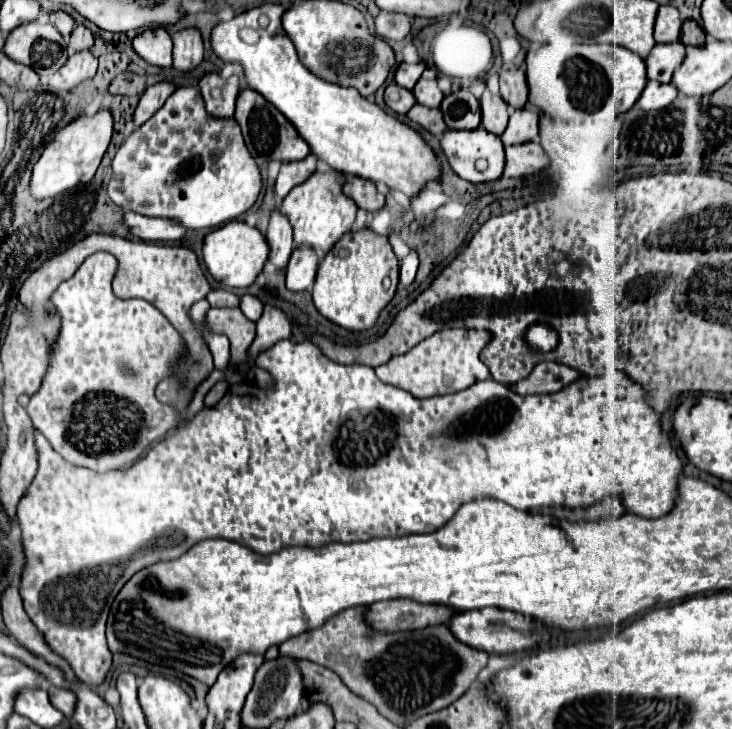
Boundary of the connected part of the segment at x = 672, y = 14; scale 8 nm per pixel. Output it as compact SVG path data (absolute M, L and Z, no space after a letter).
M662 5L658 9L658 17L656 17L656 27L654 27L654 39L656 43L674 43L680 39L680 27L682 27L682 19L676 7L670 5Z

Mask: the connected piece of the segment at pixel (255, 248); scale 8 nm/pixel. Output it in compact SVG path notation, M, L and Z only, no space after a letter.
M230 221L206 235L202 257L216 281L222 281L226 287L248 287L254 283L268 259L268 241L256 227L250 227L244 221Z

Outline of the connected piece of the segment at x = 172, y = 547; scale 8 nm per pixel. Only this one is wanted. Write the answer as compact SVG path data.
M278 341L276 345L268 347L266 351L260 351L256 355L258 367L270 371L274 377L272 389L260 389L252 383L240 383L230 385L226 395L214 405L204 407L186 427L180 427L174 431L174 435L168 435L166 439L158 441L140 461L136 461L128 469L116 469L106 473L96 473L84 467L74 467L66 459L62 459L48 439L36 431L36 449L38 449L38 473L30 485L28 495L24 495L18 503L18 525L22 529L22 545L24 545L24 571L20 581L20 597L24 601L24 609L36 629L42 633L44 641L52 651L72 667L72 671L78 675L78 679L90 687L102 685L110 667L112 667L112 653L106 645L106 617L110 611L110 605L118 591L124 587L124 583L138 573L144 567L150 567L158 561L168 561L184 555L192 545L198 541L204 541L208 537L222 537L230 541L238 541L252 551L260 555L270 555L272 551L280 551L284 547L302 545L302 547L322 547L328 543L352 543L352 541L368 541L374 537L402 537L412 533L432 533L446 525L454 513L468 501L490 495L496 499L506 501L508 505L520 509L520 511L532 511L538 507L554 507L564 505L570 509L576 507L590 507L596 501L608 497L608 495L622 495L622 503L626 505L628 513L636 513L642 517L662 517L676 507L676 495L678 495L678 479L682 473L682 461L668 437L668 433L662 427L660 413L654 411L646 403L644 389L640 383L632 383L628 375L622 371L612 371L600 377L580 377L572 385L550 393L550 395L518 395L510 391L506 385L496 383L494 379L486 379L480 383L474 383L472 387L442 395L442 397L430 397L430 399L416 399L408 391L398 389L394 385L382 383L374 369L368 365L340 365L330 361L322 355L322 351L310 343L294 343L294 341Z

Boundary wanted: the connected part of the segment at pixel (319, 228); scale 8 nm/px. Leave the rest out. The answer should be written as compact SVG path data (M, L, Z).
M324 169L324 171L314 171L300 187L292 189L282 205L280 211L288 215L292 227L294 227L294 243L296 245L312 245L314 249L320 249L322 253L328 253L332 245L352 229L354 219L356 219L356 203L348 199L342 191L344 187L344 173L338 173L334 169Z

